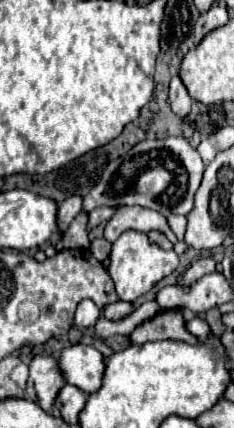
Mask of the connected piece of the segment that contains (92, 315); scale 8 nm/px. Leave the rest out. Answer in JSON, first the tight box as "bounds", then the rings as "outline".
{"bounds":[75,300,101,328],"outline":[[[83,300],[83,302],[79,302],[77,312],[75,312],[75,324],[79,328],[91,328],[97,322],[99,314],[101,314],[101,310],[97,308],[97,304],[93,300]]]}

